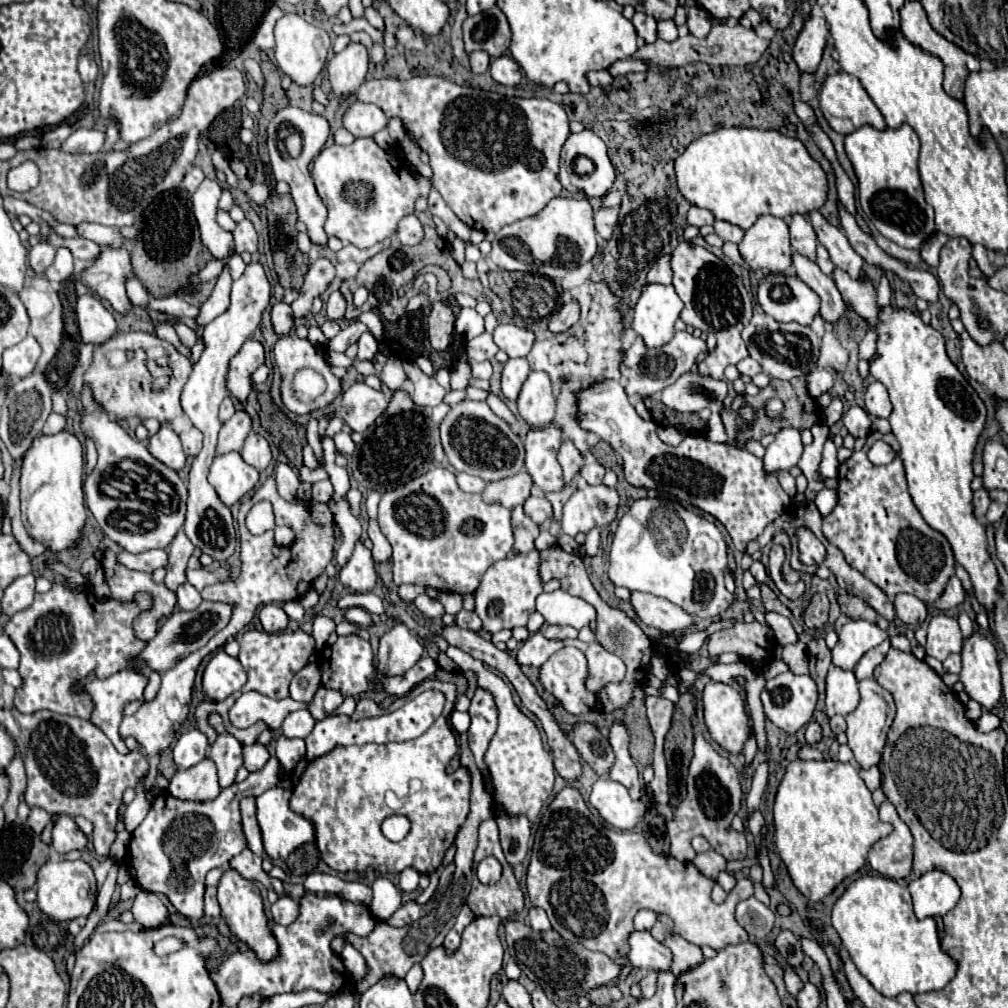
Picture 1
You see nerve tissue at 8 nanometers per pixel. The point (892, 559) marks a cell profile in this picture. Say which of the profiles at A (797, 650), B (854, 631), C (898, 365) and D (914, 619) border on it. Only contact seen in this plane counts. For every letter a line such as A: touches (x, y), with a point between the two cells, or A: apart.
A: apart
B: apart
C: touches (915, 504)
D: touches (912, 594)

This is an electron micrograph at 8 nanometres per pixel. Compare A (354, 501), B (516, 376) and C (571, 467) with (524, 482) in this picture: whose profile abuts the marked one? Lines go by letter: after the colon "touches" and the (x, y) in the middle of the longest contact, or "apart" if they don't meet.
A: apart
B: apart
C: apart

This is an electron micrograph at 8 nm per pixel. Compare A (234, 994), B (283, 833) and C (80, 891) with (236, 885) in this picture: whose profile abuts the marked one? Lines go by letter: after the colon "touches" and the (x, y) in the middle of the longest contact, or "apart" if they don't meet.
A: touches (277, 946)
B: apart
C: apart

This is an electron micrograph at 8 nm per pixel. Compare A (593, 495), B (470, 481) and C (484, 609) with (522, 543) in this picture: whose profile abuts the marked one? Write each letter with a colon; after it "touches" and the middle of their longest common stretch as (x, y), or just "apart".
A: apart
B: apart
C: touches (525, 552)

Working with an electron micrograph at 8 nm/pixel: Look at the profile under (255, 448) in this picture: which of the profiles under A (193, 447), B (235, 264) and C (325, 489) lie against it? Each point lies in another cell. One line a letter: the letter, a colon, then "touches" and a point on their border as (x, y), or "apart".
A: apart
B: apart
C: apart

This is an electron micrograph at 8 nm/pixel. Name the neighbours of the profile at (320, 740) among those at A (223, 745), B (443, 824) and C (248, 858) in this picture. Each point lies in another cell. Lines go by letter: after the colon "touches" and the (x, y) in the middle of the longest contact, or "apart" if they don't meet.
A: apart
B: touches (329, 750)
C: apart

